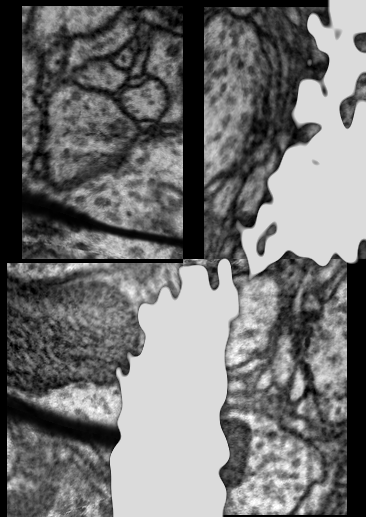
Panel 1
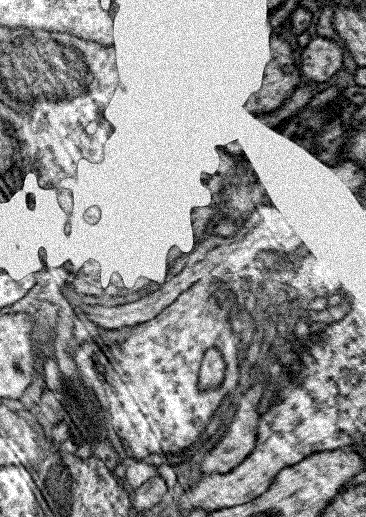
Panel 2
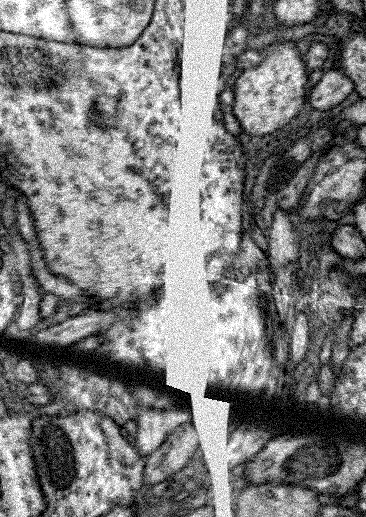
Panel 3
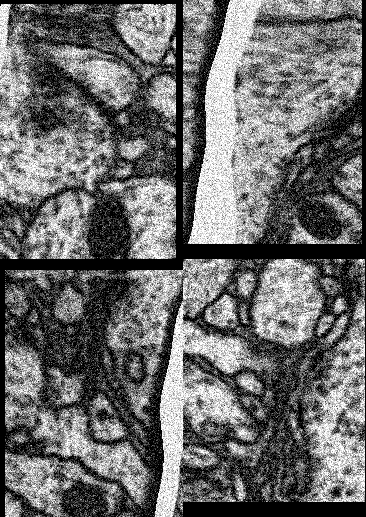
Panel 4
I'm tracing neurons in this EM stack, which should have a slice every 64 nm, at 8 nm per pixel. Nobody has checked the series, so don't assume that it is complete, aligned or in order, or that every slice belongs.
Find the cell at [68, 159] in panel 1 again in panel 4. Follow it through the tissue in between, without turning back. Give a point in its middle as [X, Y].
[288, 304]

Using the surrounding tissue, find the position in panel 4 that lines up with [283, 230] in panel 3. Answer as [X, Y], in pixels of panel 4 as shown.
[268, 452]

